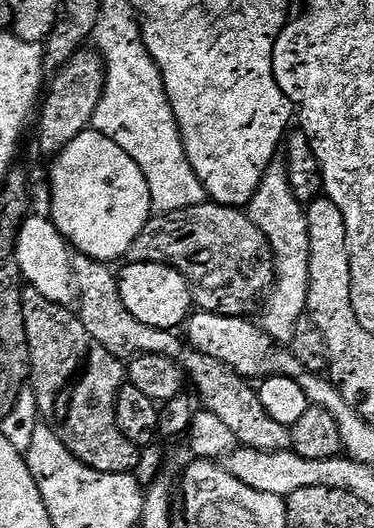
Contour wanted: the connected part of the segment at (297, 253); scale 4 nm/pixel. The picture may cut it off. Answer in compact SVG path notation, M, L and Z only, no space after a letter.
M278 157L269 162L269 168L259 181L257 192L247 204L249 220L267 237L273 250L275 274L272 284L264 296L265 308L261 311L259 326L273 338L274 344L289 345L293 342L295 321L306 314L309 292L309 230L306 208L297 200L289 184L289 164Z

